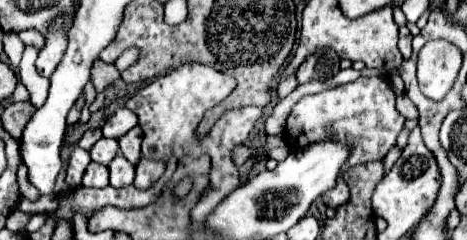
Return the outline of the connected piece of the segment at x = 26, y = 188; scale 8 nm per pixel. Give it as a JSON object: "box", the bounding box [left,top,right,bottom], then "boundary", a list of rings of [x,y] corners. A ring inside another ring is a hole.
{"box":[17,162,40,201],"boundary":[[[21,162],[17,171],[17,181],[21,196],[31,201],[36,201],[40,197],[40,193],[32,184],[29,183],[27,174],[27,167],[23,162]]]}

